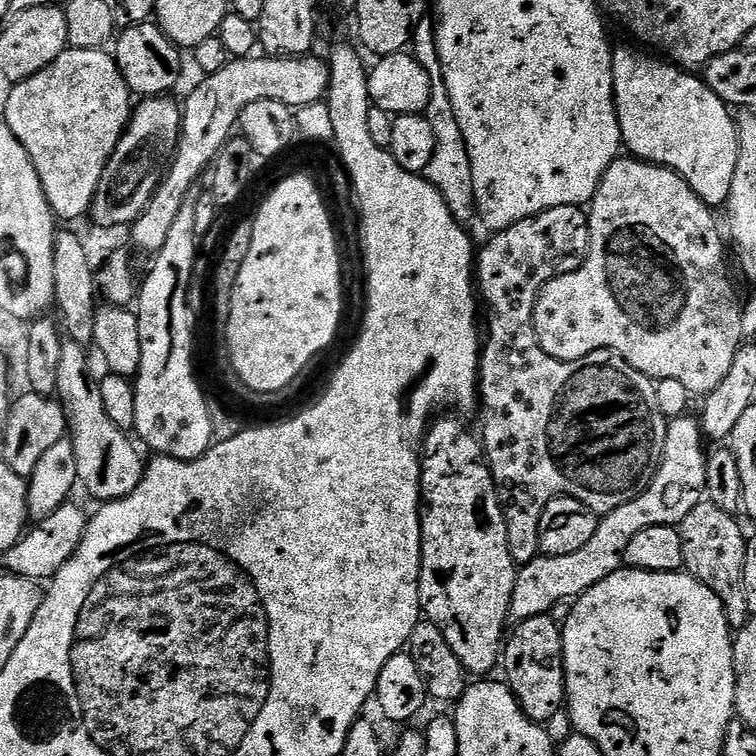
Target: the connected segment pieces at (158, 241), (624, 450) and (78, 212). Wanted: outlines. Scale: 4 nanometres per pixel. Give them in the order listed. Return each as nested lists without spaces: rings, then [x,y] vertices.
[[[253,54],[247,58],[232,58],[222,70],[218,70],[212,76],[204,76],[201,84],[188,96],[188,101],[183,101],[182,115],[180,117],[180,141],[176,147],[176,154],[172,163],[168,165],[160,184],[156,187],[156,193],[150,198],[150,202],[144,207],[142,215],[131,225],[132,240],[144,252],[155,254],[166,246],[166,234],[174,223],[174,217],[178,210],[182,210],[182,202],[187,196],[193,195],[192,187],[200,175],[211,169],[213,160],[224,149],[234,129],[240,123],[242,110],[250,106],[250,102],[262,102],[262,98],[274,98],[274,102],[282,102],[293,110],[305,108],[311,104],[321,103],[328,95],[328,83],[330,82],[330,70],[323,59],[319,60],[316,54],[306,56],[270,56],[267,54]]]
[[[578,204],[554,206],[550,210],[534,214],[530,218],[522,218],[522,222],[514,222],[514,226],[510,226],[506,231],[489,235],[487,238],[489,240],[485,242],[484,249],[482,247],[479,249],[478,259],[474,265],[475,287],[478,289],[483,303],[485,300],[488,303],[489,310],[492,311],[492,333],[489,336],[487,333],[486,336],[486,347],[482,352],[482,367],[478,385],[478,400],[482,408],[484,404],[482,447],[487,466],[494,478],[496,493],[500,495],[500,505],[506,518],[506,538],[510,543],[510,558],[518,566],[523,566],[536,559],[541,553],[538,530],[540,529],[542,510],[546,510],[546,506],[554,498],[569,496],[578,502],[582,502],[590,511],[603,514],[610,510],[618,510],[618,506],[630,502],[647,490],[648,483],[652,481],[656,469],[660,466],[660,459],[664,457],[664,443],[666,442],[669,421],[661,412],[659,406],[656,405],[656,384],[652,377],[643,376],[641,372],[634,370],[634,366],[626,363],[621,356],[609,351],[595,352],[581,360],[562,362],[550,358],[550,354],[546,354],[546,350],[542,350],[542,346],[536,337],[536,331],[532,325],[532,309],[537,294],[543,290],[546,282],[550,282],[556,276],[570,274],[584,265],[584,259],[590,246],[590,226],[588,225],[587,211]]]
[[[69,47],[61,56],[54,58],[54,62],[46,66],[46,70],[13,83],[2,118],[10,126],[10,130],[14,130],[14,138],[18,138],[22,146],[26,146],[26,154],[30,154],[30,162],[34,162],[34,170],[38,170],[38,178],[42,182],[42,190],[52,208],[53,216],[64,221],[89,215],[92,199],[102,178],[102,170],[106,170],[110,154],[114,154],[122,134],[128,129],[133,107],[132,91],[128,89],[118,70],[115,55],[99,48],[78,50]]]

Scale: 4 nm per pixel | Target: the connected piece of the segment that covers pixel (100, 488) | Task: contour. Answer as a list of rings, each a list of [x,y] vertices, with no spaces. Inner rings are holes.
[[[65,339],[62,346],[62,363],[58,365],[58,386],[56,387],[56,396],[68,420],[68,432],[74,446],[74,462],[78,462],[76,478],[82,488],[96,499],[96,502],[121,500],[138,486],[138,482],[144,476],[146,464],[143,459],[140,461],[140,456],[136,453],[137,445],[135,443],[132,445],[128,441],[129,433],[123,428],[114,426],[114,422],[110,422],[106,409],[102,407],[100,385],[97,377],[92,377],[92,372],[88,369],[88,356],[84,352],[87,352],[85,345],[77,344],[75,340]]]

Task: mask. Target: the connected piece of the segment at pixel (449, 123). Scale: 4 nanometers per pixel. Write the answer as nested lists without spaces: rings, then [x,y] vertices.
[[[425,18],[418,22],[412,35],[411,47],[418,63],[421,64],[432,79],[432,97],[426,111],[430,126],[434,126],[436,135],[436,153],[430,162],[426,173],[427,179],[436,185],[444,200],[452,206],[452,214],[461,222],[468,222],[476,212],[476,198],[474,196],[474,174],[470,174],[470,162],[464,146],[462,130],[458,126],[458,118],[454,118],[454,110],[450,106],[450,94],[444,85],[442,66],[438,58],[436,45],[436,24]]]

